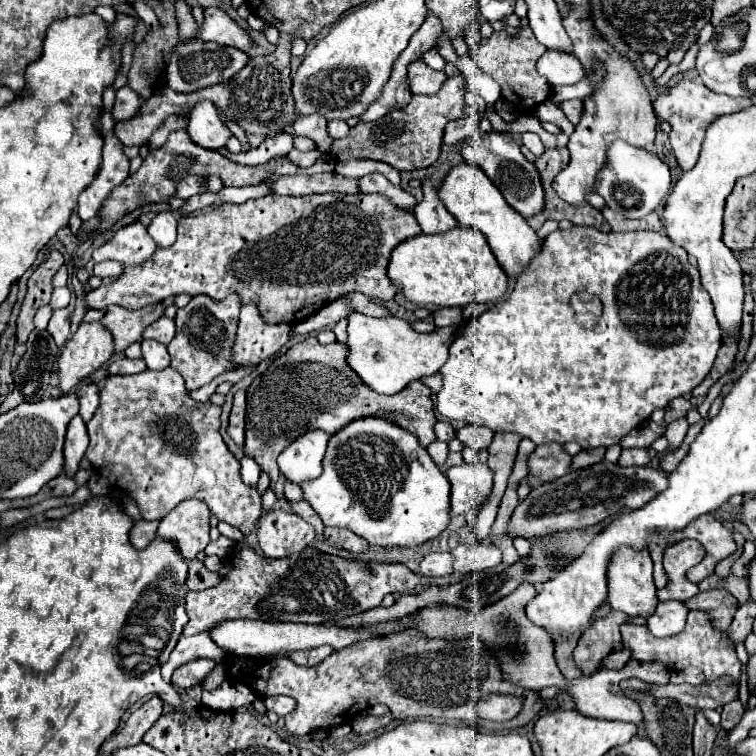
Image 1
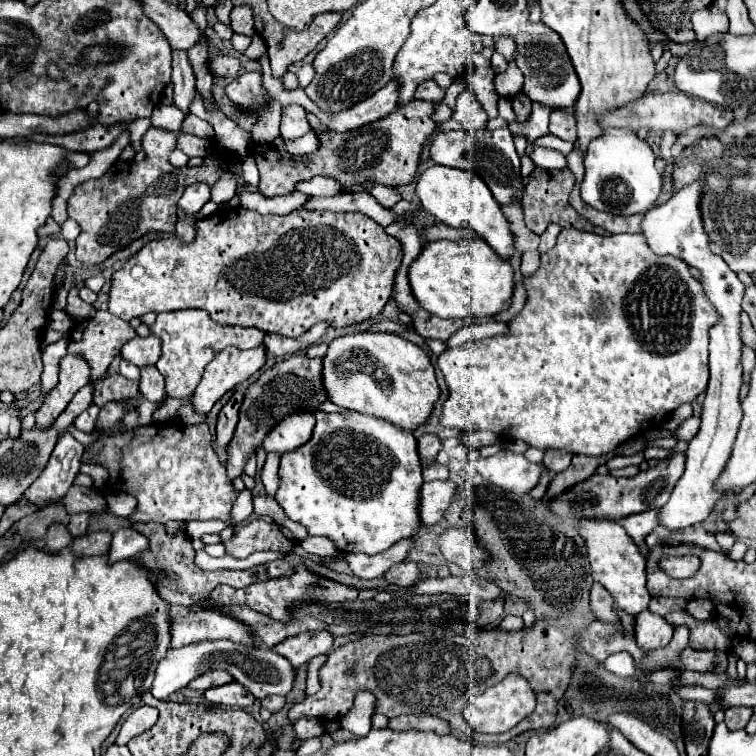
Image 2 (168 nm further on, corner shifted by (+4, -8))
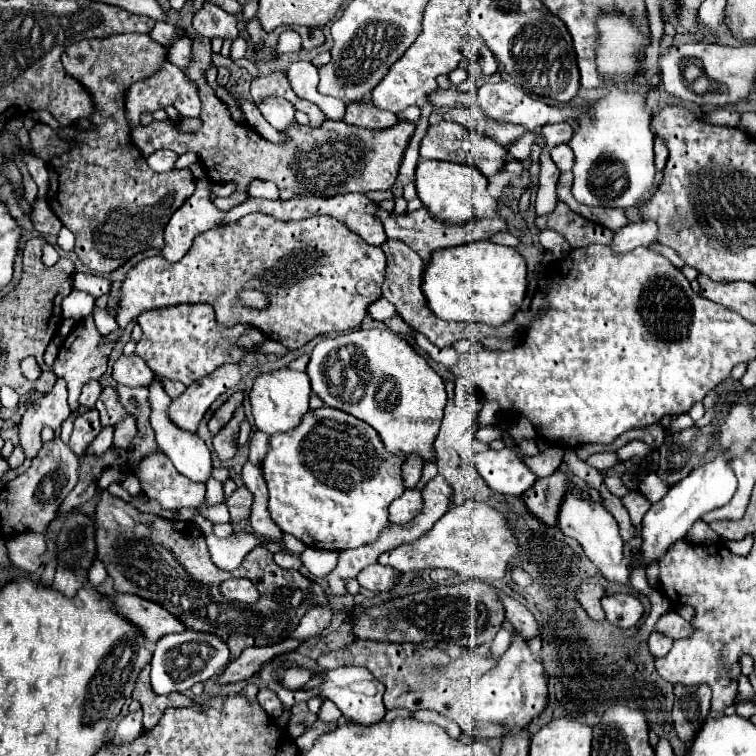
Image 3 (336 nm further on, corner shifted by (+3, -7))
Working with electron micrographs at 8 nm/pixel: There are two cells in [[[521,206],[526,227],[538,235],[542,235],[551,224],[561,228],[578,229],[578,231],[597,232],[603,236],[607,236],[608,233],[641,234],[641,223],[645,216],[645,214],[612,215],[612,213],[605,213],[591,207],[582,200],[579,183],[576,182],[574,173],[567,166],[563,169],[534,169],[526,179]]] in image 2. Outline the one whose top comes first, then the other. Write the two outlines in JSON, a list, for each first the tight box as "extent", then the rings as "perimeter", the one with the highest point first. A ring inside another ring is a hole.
[{"extent":[521,166,607,236],"perimeter":[[[567,166],[563,169],[534,169],[526,179],[525,190],[521,198],[526,227],[538,235],[542,235],[548,225],[555,224],[561,228],[578,229],[578,231],[584,232],[597,232],[599,235],[607,236],[607,231],[602,228],[597,228],[597,225],[589,223],[585,217],[581,217],[572,208],[569,197],[575,183],[576,177]]]},{"extent":[569,182,645,234],"perimeter":[[[578,182],[572,188],[569,202],[581,217],[585,217],[589,223],[597,225],[597,228],[602,228],[609,234],[641,234],[641,223],[644,221],[645,214],[618,216],[598,211],[582,200]]]}]

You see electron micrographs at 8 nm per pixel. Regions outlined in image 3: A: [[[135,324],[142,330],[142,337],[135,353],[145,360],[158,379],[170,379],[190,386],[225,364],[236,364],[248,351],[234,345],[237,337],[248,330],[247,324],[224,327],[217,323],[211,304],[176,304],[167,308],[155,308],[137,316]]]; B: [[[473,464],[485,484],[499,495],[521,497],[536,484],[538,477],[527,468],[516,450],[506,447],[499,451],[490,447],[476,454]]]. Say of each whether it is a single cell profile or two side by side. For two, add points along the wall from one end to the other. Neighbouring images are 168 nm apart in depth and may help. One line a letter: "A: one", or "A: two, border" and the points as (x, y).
A: one
B: one

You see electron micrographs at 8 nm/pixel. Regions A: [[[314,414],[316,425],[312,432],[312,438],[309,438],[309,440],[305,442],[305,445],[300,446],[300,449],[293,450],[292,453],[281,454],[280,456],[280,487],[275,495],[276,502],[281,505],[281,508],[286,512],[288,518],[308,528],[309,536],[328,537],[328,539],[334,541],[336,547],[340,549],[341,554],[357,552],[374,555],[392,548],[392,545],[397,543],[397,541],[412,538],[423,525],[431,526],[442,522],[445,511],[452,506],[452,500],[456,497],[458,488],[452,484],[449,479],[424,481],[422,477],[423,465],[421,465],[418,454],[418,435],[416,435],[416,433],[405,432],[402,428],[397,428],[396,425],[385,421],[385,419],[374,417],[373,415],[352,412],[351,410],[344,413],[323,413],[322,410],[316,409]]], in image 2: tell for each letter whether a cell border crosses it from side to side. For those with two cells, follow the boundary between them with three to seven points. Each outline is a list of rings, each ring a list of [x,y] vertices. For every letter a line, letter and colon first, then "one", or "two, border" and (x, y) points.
A: two, border (425, 482), (420, 487), (418, 514), (423, 524)

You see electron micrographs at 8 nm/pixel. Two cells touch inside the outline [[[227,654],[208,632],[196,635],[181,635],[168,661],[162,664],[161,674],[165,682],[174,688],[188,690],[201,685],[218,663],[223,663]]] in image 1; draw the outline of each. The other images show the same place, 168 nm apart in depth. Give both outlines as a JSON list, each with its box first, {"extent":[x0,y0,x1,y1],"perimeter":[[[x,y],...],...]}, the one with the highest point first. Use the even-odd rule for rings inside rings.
[{"extent":[161,632,227,682],"perimeter":[[[208,632],[196,633],[196,635],[181,635],[174,650],[171,651],[168,661],[162,664],[161,674],[165,682],[171,682],[173,671],[185,663],[198,659],[209,659],[218,663],[223,663],[227,654],[219,647]]]},{"extent":[171,659,216,690],"perimeter":[[[198,659],[178,666],[173,671],[171,685],[180,690],[188,690],[195,685],[201,685],[216,665],[216,662],[209,659]]]}]

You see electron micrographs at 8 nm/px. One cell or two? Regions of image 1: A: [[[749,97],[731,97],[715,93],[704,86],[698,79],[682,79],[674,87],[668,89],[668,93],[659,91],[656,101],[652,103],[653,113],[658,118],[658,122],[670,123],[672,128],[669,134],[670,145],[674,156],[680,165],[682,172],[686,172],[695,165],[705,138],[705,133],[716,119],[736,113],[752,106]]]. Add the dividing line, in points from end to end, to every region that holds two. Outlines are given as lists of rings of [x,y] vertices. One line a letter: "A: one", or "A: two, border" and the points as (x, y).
A: one

